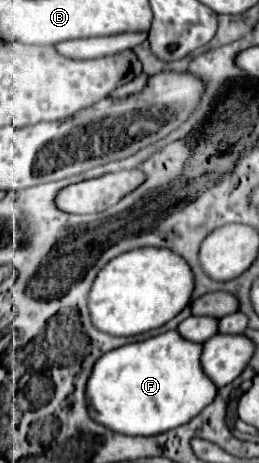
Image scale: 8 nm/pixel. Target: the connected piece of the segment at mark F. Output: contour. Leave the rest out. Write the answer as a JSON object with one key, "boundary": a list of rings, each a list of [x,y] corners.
{"boundary":[[[166,331],[166,333],[160,333],[160,335],[150,337],[146,341],[140,341],[140,343],[128,343],[124,347],[118,347],[116,351],[110,351],[110,353],[102,355],[100,361],[94,365],[94,371],[92,371],[90,381],[88,381],[88,409],[90,409],[90,417],[94,417],[94,421],[106,425],[108,429],[114,429],[116,433],[124,433],[124,435],[158,435],[162,431],[174,429],[176,425],[184,425],[186,421],[194,419],[206,405],[210,405],[214,401],[216,393],[218,393],[218,387],[210,381],[210,377],[202,369],[200,357],[202,357],[202,343],[188,341],[178,331]]]}

